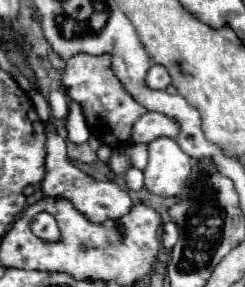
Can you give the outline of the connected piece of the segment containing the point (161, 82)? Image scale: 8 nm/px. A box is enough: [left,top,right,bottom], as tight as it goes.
[145,64,171,90]

